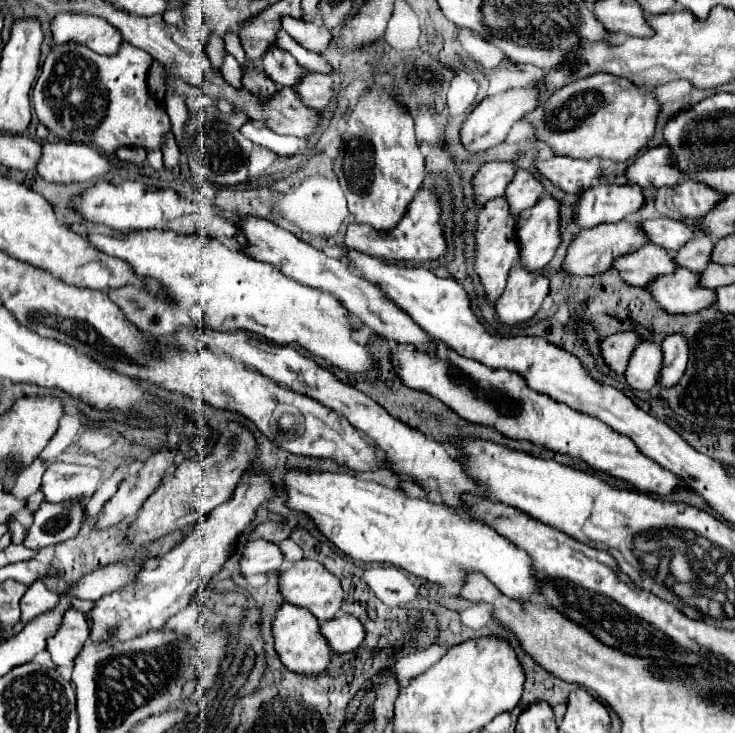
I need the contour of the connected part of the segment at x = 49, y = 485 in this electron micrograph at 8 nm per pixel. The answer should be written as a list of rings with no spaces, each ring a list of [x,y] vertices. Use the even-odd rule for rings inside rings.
[[[54,461],[42,475],[40,491],[50,503],[60,503],[66,499],[88,499],[94,495],[100,477],[102,475],[98,469]]]

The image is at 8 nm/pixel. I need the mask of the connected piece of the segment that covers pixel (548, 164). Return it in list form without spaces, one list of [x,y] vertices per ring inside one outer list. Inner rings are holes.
[[[554,157],[550,161],[538,161],[538,171],[548,177],[556,187],[566,193],[586,191],[594,179],[602,177],[604,165],[598,157],[594,159],[572,159],[572,157]]]

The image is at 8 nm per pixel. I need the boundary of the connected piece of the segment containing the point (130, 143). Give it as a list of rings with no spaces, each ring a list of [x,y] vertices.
[[[74,41],[52,47],[32,91],[40,123],[66,141],[96,145],[106,155],[114,155],[120,147],[162,149],[172,125],[146,87],[152,61],[146,51],[132,45],[126,45],[120,53],[110,57],[98,55]]]

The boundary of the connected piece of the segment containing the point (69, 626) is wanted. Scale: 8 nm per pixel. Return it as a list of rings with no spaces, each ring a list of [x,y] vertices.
[[[70,609],[64,617],[60,631],[48,641],[46,649],[56,665],[74,667],[74,659],[82,651],[86,639],[88,639],[86,615],[78,609]]]

